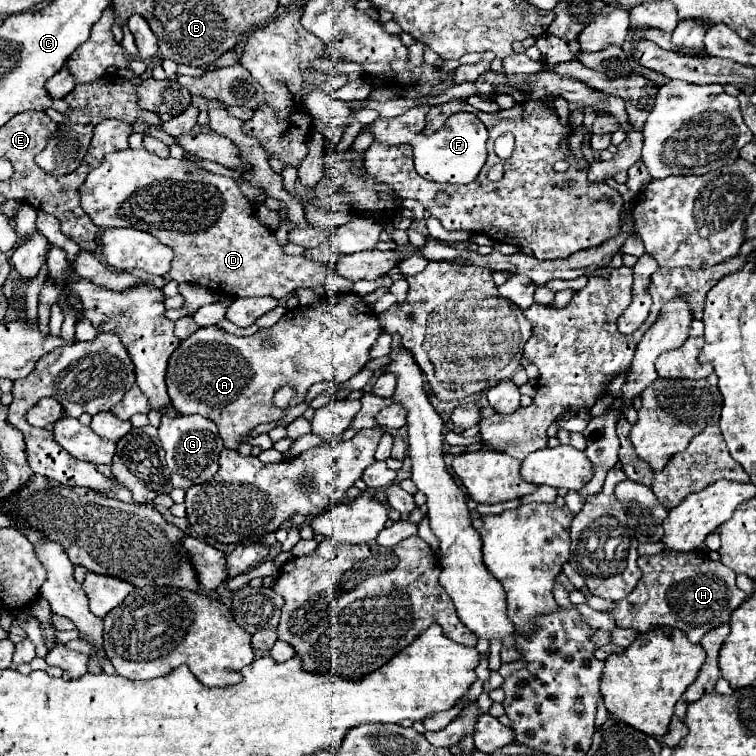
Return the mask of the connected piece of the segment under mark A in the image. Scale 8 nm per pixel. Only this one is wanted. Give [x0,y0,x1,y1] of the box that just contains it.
[167,294,381,448]

